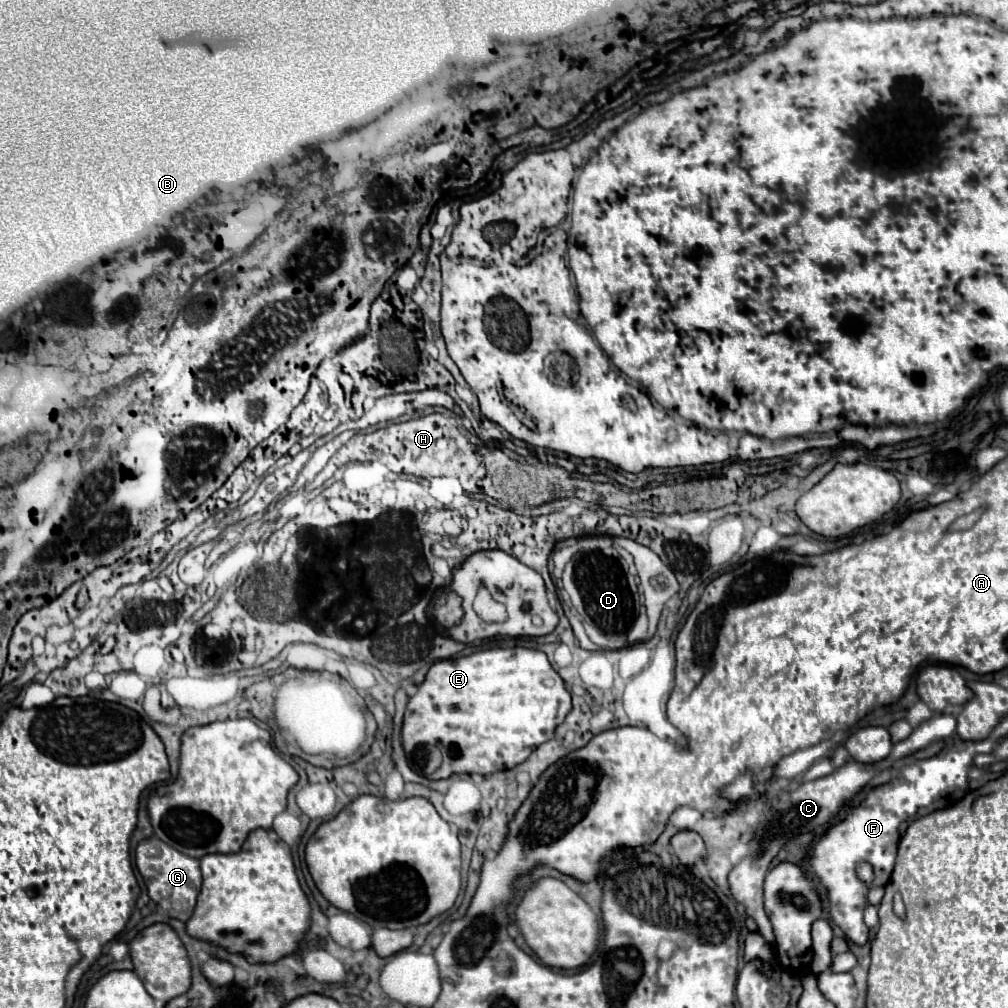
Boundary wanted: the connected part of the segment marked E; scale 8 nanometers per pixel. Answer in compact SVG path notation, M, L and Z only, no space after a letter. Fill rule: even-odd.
M528 647L476 651L466 657L438 661L430 667L424 683L418 687L418 693L408 701L402 729L404 751L410 757L414 771L426 775L428 779L446 779L456 773L488 775L512 769L518 763L526 761L536 747L554 737L556 727L564 721L564 717L570 711L570 691L566 689L564 679L548 661L546 653ZM432 747L442 751L442 761L436 769L428 763L428 751ZM450 747L456 747L456 757L450 757L446 753L446 749Z

